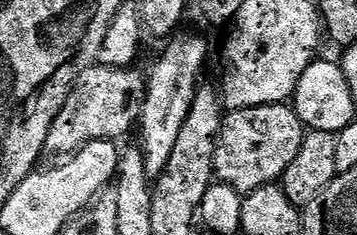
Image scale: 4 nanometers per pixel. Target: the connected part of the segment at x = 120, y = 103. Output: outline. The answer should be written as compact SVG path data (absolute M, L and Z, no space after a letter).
M88 66L73 82L71 92L61 110L55 116L47 132L44 153L69 156L88 142L118 140L128 130L132 131L141 115L145 99L146 75L137 68L124 66Z

